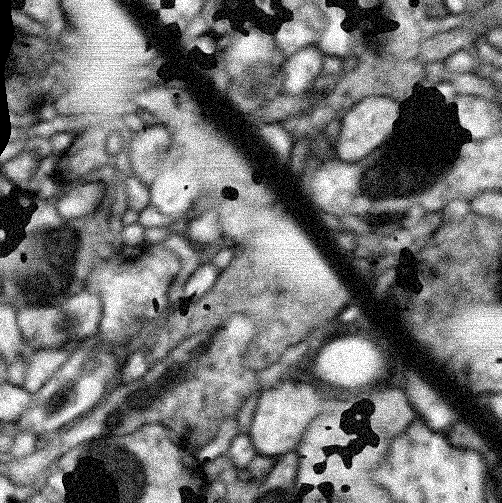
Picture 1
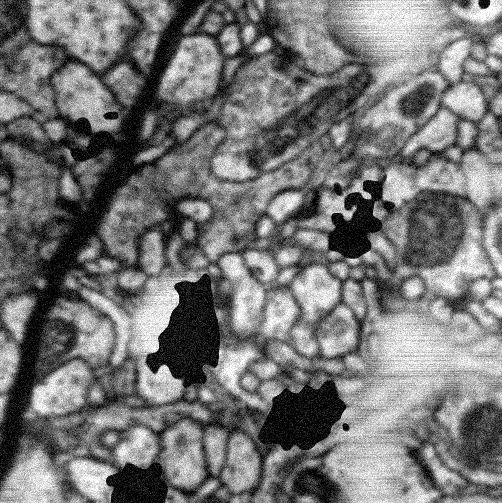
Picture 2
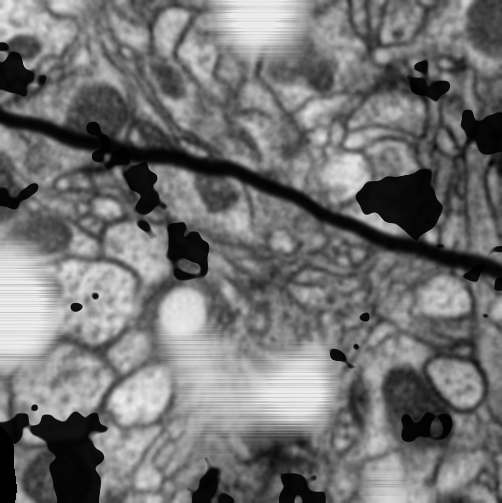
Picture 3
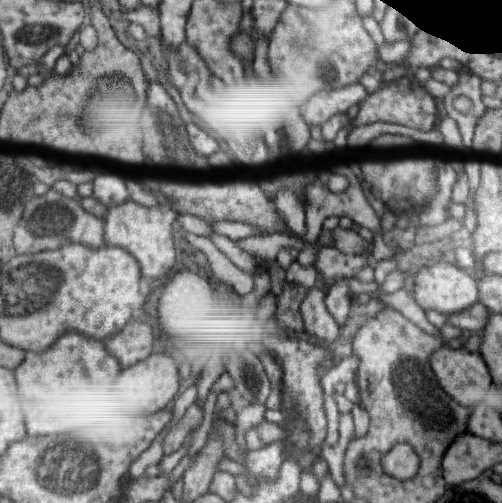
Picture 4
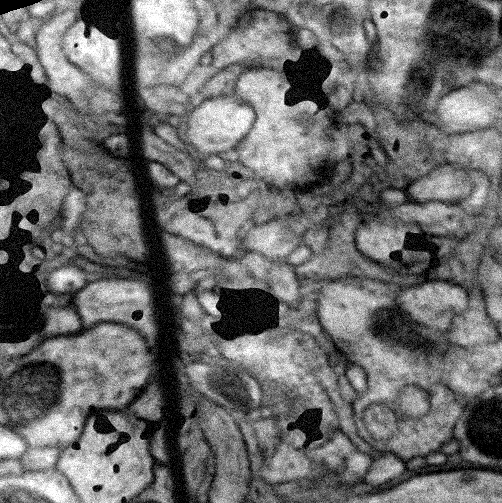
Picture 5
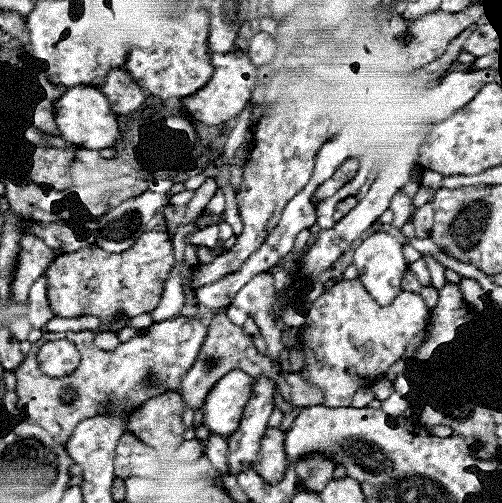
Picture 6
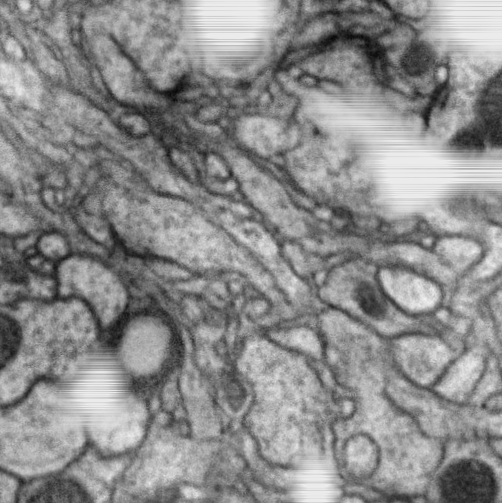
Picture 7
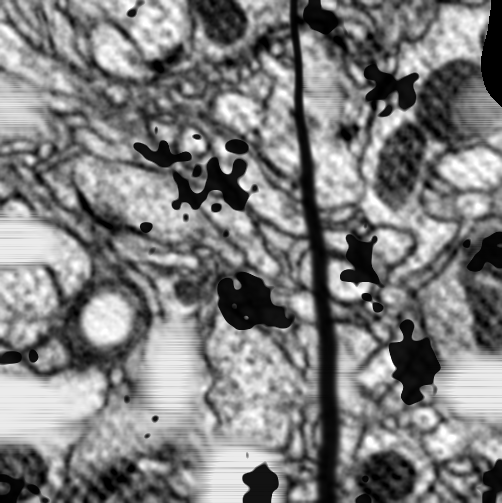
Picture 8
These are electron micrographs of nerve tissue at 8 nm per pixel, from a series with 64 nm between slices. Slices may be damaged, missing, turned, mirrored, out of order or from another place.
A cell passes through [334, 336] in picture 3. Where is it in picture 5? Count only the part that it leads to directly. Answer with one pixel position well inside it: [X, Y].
[284, 276]

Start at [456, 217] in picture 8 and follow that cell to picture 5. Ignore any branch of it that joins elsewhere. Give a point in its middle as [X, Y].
[421, 145]

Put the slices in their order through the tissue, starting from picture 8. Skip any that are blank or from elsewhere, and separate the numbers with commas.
8, 7, 6, 5, 4, 3, 2, 1

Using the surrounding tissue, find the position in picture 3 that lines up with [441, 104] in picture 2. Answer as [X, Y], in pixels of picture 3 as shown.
[171, 51]

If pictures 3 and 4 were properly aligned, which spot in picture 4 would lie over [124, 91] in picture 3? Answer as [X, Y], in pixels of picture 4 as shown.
[134, 72]

